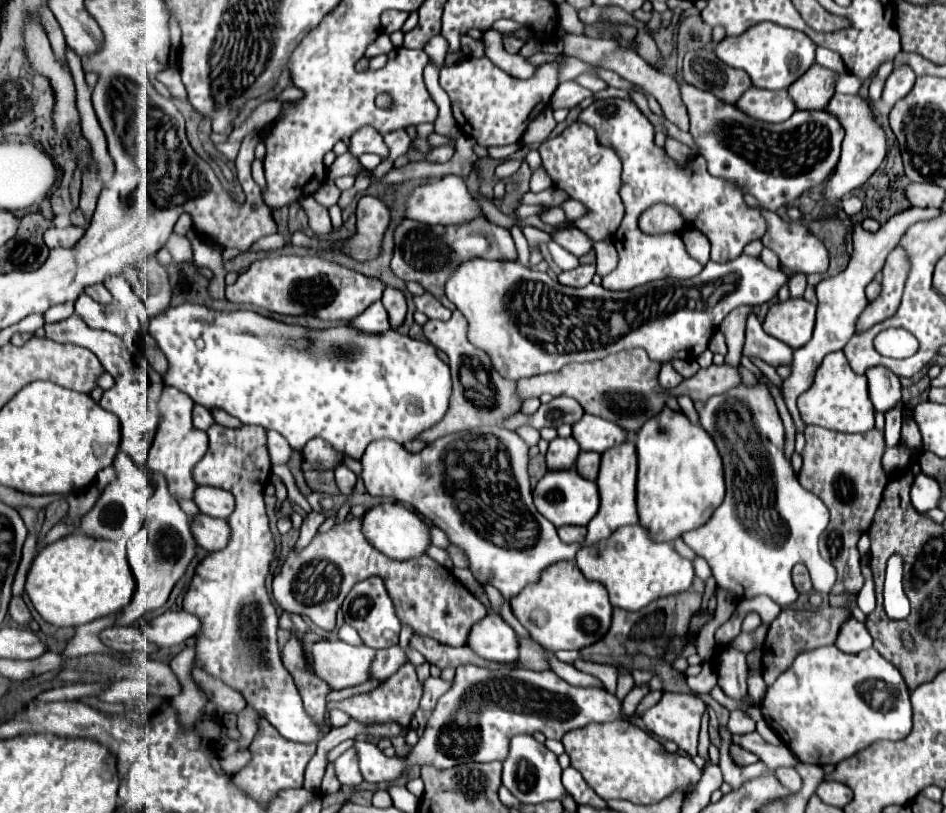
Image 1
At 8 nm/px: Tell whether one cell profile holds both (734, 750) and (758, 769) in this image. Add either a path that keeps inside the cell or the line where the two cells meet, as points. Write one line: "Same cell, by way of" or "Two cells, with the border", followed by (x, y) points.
Two cells, with the border (732, 744), (729, 747), (729, 755), (738, 766), (746, 767), (758, 763), (760, 760)

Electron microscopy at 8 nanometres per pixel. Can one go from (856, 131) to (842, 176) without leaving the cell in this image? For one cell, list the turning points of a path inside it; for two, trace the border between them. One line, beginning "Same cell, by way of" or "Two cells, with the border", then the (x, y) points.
Same cell, by way of (851, 154)

